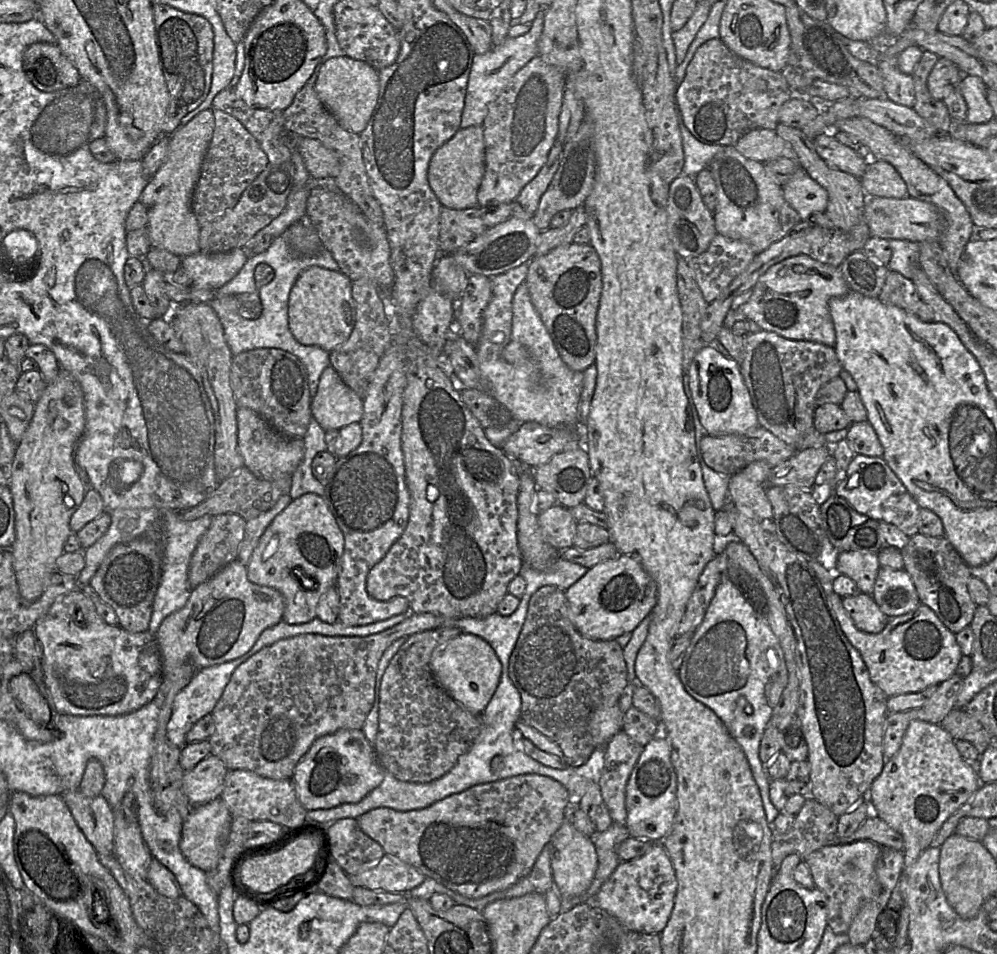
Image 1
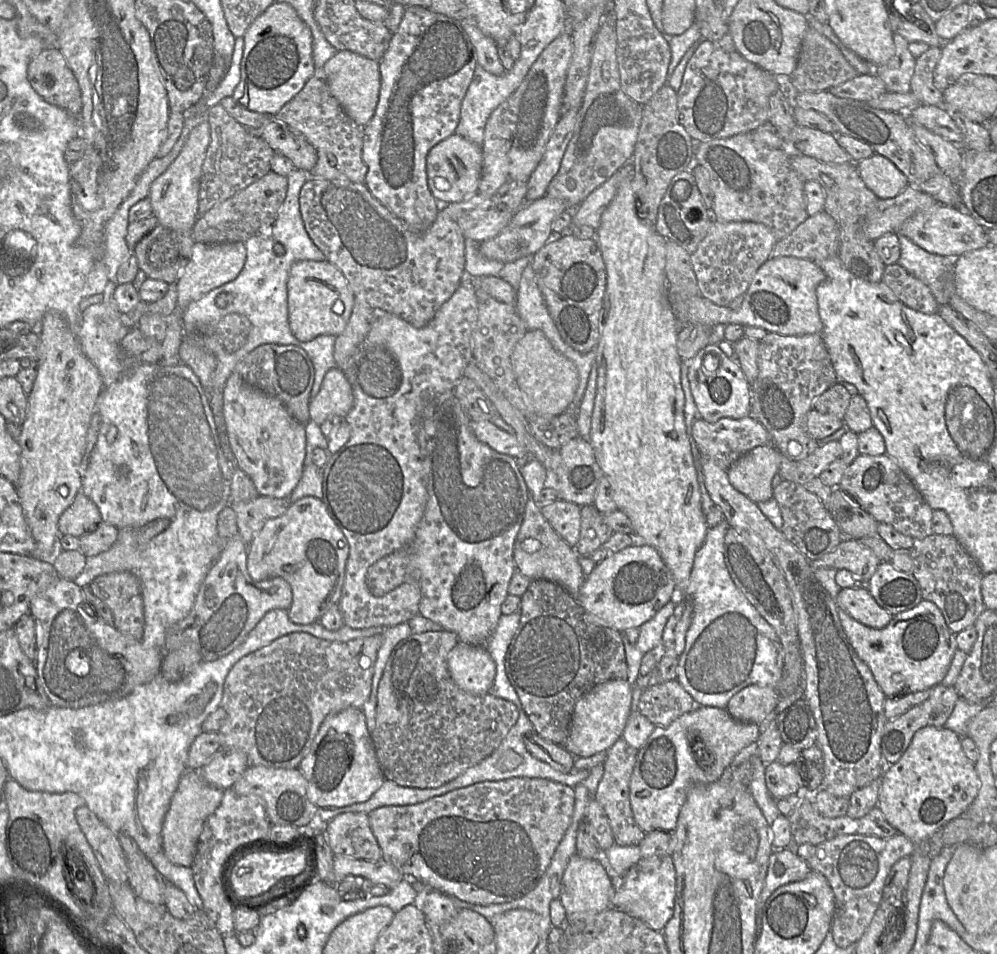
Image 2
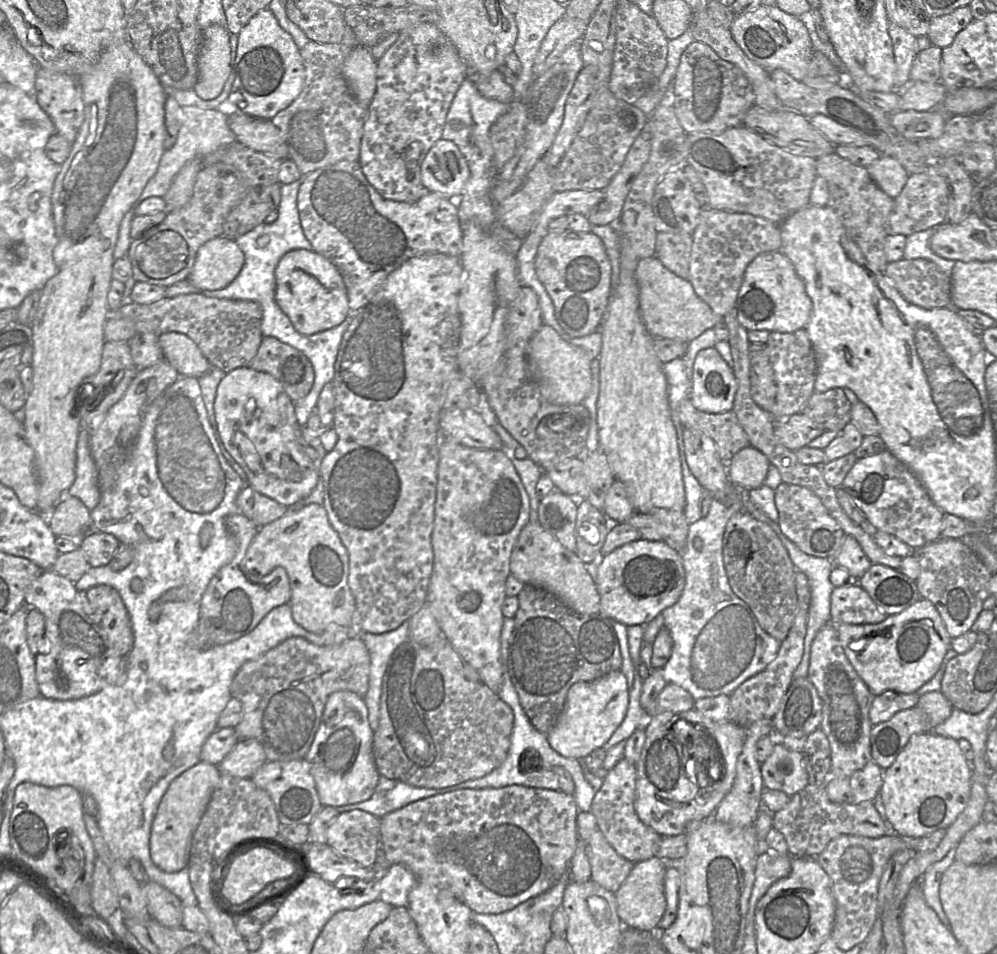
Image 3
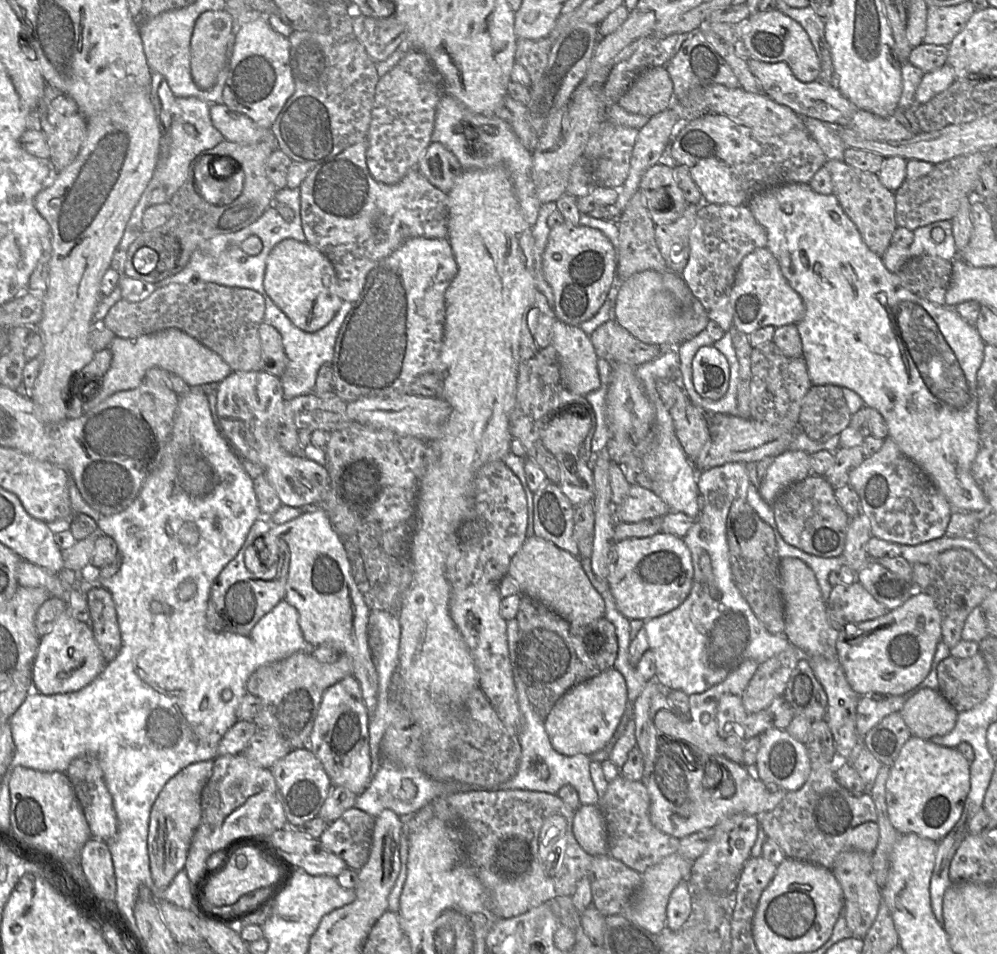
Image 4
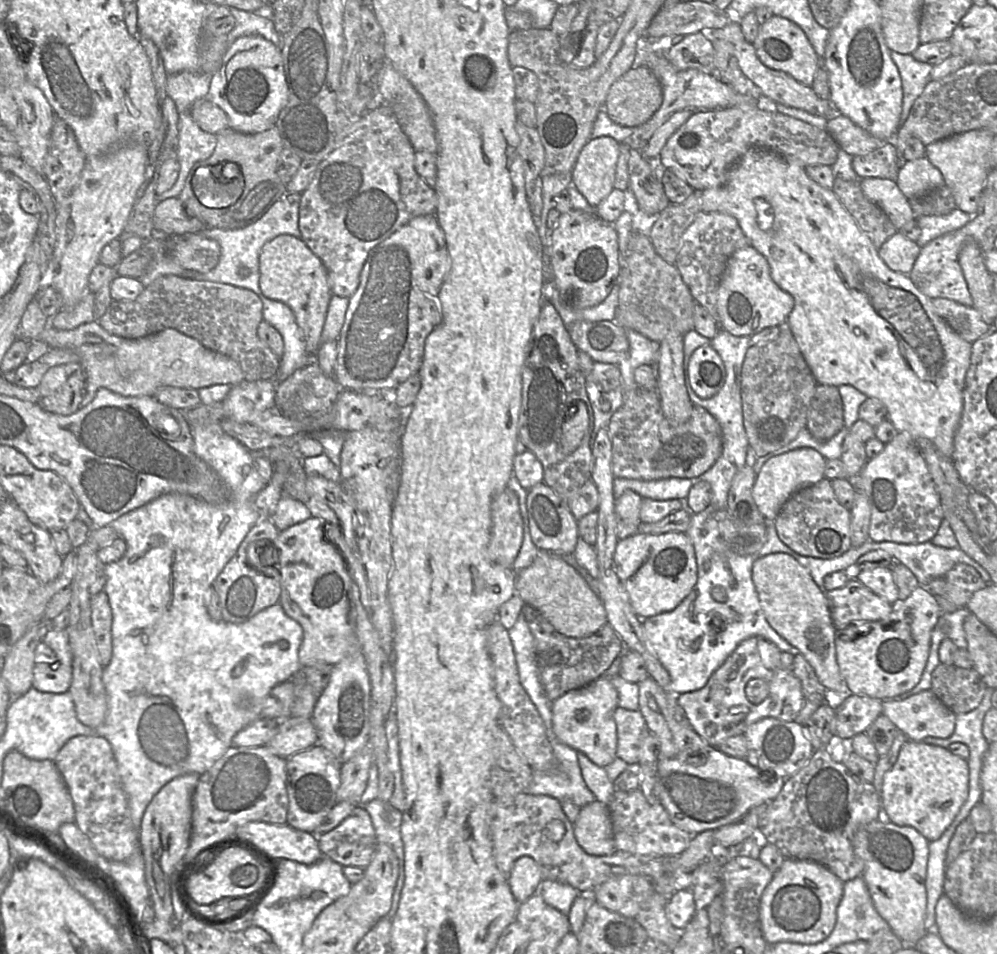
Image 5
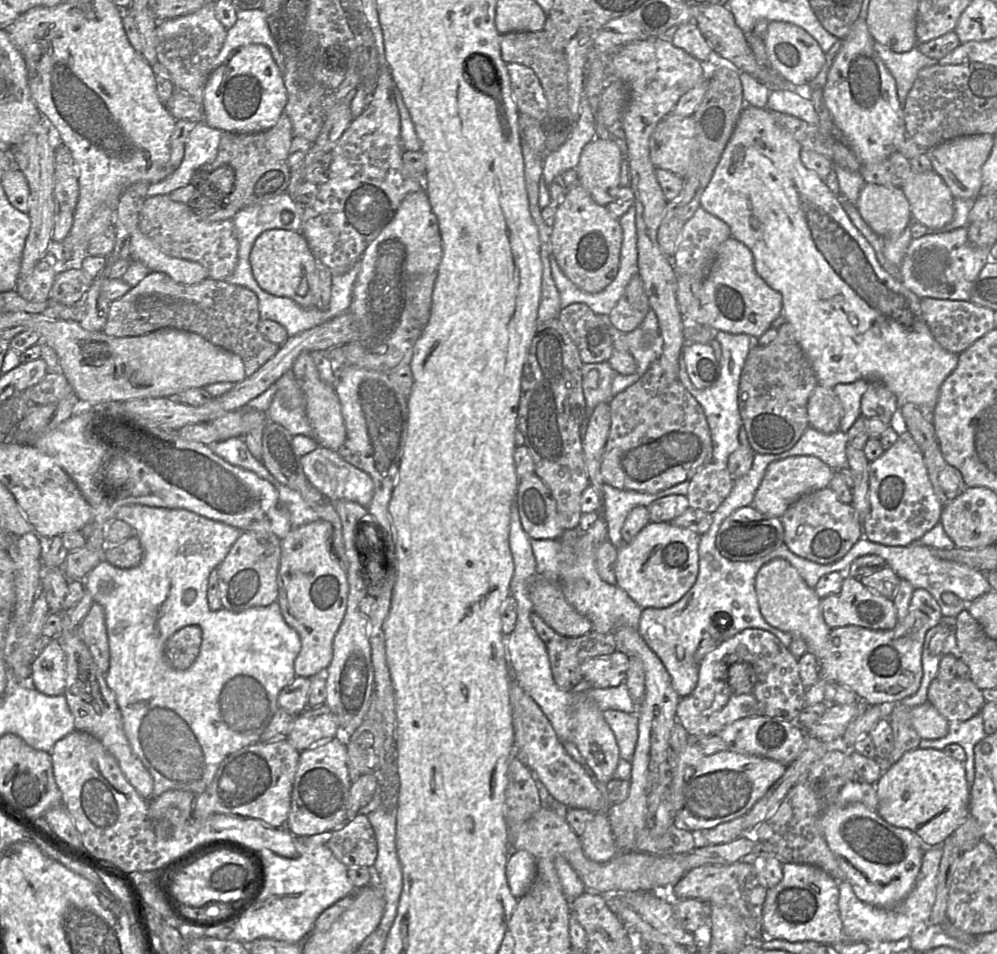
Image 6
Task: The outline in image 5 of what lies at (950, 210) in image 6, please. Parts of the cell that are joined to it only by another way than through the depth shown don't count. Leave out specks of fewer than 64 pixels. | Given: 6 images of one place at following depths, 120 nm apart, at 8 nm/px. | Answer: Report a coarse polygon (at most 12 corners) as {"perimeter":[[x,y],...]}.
{"perimeter":[[926,156],[907,161],[895,181],[909,201],[945,185]]}

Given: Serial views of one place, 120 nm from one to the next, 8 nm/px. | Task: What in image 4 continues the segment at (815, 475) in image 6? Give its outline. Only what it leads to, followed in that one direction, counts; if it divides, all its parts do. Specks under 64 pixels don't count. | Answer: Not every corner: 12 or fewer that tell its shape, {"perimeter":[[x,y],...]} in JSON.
{"perimeter":[[810,455],[775,457],[758,492],[773,505],[782,491],[812,474]]}

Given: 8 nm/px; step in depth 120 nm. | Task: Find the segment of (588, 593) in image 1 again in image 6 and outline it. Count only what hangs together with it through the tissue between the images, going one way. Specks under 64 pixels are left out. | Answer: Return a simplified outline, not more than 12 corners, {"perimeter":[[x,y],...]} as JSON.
{"perimeter":[[650,522],[617,548],[617,586],[642,609],[694,585],[698,533]]}

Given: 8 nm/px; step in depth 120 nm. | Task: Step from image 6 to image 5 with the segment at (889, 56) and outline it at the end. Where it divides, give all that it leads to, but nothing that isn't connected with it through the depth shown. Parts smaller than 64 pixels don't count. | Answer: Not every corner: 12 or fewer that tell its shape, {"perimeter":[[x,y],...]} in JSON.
{"perimeter":[[891,51],[902,83],[899,127],[930,81],[933,65]]}

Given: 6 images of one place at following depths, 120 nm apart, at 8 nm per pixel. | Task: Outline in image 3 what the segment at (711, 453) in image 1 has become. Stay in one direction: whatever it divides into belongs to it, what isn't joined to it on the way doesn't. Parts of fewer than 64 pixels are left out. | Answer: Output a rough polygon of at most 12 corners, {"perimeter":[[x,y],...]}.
{"perimeter":[[688,398],[682,426],[710,437],[724,463],[750,446],[732,411],[703,412]]}

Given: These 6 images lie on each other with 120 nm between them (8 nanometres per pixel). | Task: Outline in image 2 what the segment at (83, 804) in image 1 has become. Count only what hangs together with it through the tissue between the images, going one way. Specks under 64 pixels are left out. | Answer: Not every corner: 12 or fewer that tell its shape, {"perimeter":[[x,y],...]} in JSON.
{"perimeter":[[86,805],[75,817],[105,878],[128,883],[118,836]]}

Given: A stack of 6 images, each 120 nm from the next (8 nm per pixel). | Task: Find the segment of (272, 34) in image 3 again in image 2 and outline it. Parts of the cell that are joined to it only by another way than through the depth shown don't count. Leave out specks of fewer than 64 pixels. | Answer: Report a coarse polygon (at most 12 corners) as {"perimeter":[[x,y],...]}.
{"perimeter":[[274,1],[232,96],[275,116],[314,73],[310,28]]}

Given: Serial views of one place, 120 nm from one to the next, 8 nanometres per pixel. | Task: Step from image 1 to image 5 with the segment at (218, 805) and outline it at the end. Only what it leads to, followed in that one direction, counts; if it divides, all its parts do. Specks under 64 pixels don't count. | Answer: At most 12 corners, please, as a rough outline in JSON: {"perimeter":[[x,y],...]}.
{"perimeter":[[200,774],[153,797],[139,841],[156,919],[174,922],[172,885],[190,843]]}

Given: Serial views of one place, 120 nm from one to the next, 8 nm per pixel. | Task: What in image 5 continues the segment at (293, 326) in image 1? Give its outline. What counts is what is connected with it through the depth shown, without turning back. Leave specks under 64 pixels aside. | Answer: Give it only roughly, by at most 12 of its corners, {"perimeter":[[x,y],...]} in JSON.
{"perimeter":[[282,234],[259,254],[259,287],[290,307],[316,353],[332,296],[321,260]]}

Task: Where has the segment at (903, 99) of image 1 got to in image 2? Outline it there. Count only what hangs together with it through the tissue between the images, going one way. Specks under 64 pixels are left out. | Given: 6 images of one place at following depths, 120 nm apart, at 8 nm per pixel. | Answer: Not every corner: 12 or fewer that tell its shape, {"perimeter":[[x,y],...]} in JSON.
{"perimeter":[[893,34],[895,52],[874,74],[887,92],[908,93],[916,58]]}

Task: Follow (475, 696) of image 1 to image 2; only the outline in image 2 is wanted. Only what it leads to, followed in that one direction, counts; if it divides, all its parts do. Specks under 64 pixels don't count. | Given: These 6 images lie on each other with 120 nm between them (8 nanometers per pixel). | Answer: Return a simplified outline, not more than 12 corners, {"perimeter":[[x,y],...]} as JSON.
{"perimeter":[[458,641],[447,663],[453,681],[490,692],[496,666],[486,647]]}

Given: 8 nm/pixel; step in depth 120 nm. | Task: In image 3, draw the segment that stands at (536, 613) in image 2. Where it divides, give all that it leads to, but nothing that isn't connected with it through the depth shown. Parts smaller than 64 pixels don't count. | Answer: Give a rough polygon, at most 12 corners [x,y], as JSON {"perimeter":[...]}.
{"perimeter":[[517,598],[507,671],[546,735],[573,684],[620,670],[611,619]]}

